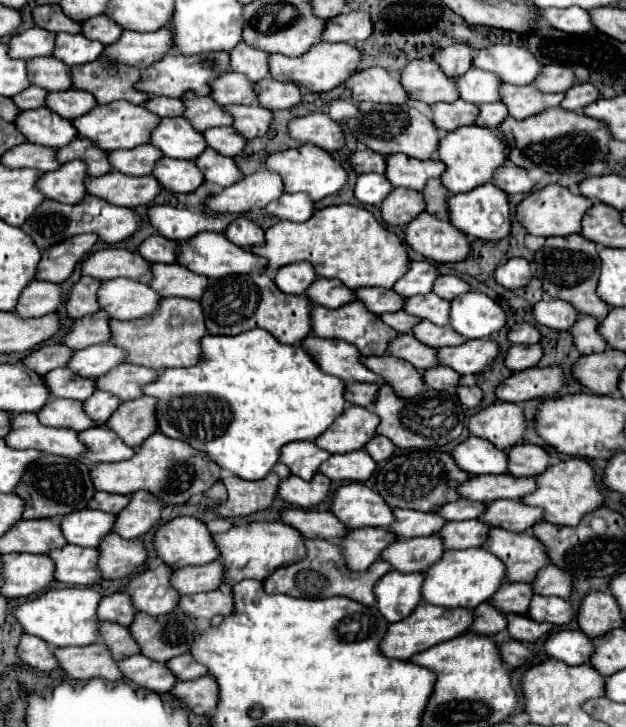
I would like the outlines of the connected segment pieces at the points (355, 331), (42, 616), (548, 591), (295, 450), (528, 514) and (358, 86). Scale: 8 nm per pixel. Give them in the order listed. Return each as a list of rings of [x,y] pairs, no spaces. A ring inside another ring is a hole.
[[[356,300],[336,310],[314,306],[312,308],[312,332],[320,338],[338,338],[348,344],[354,344],[362,352],[362,356],[384,356],[388,352],[390,342],[398,336],[398,332],[392,330],[388,324],[384,324],[380,316],[366,310],[366,306],[362,306],[362,302],[356,302]]]
[[[62,588],[48,590],[38,598],[22,604],[14,610],[14,616],[22,624],[26,634],[34,634],[46,640],[52,648],[62,646],[88,646],[98,642],[98,616],[96,608],[102,596],[90,588]]]
[[[554,564],[544,566],[538,572],[532,586],[534,586],[534,592],[540,596],[560,596],[560,598],[570,598],[572,590],[574,590],[572,578],[566,572],[558,570],[558,566],[554,566]]]
[[[290,442],[280,454],[280,460],[284,460],[294,476],[300,474],[302,480],[310,480],[328,458],[330,452],[318,448],[314,442]]]
[[[494,500],[478,520],[510,532],[526,532],[534,524],[544,520],[544,510],[526,506],[520,500]]]
[[[378,66],[354,72],[346,88],[350,90],[352,98],[360,102],[366,100],[376,104],[406,104],[410,100],[406,90],[402,90],[402,82]]]

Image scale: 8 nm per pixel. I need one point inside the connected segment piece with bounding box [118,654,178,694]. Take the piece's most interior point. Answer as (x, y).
(141, 670)

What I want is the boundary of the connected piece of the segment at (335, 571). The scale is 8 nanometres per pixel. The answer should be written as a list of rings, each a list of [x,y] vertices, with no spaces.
[[[306,540],[308,556],[302,562],[282,566],[276,572],[272,572],[264,580],[264,590],[266,594],[286,594],[294,598],[330,598],[330,596],[348,596],[356,602],[364,602],[366,606],[376,604],[376,594],[374,594],[374,584],[392,570],[392,566],[386,560],[374,562],[370,570],[364,572],[350,572],[346,566],[346,560],[342,556],[342,548],[336,546],[336,542],[330,540]]]

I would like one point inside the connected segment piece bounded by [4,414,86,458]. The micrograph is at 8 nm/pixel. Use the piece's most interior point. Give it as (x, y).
(27, 432)

